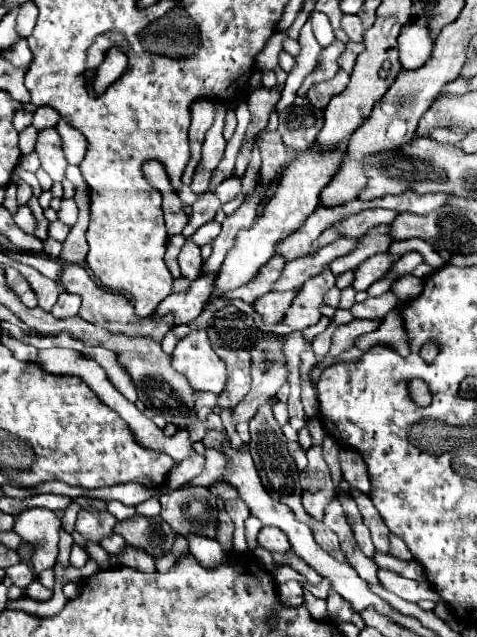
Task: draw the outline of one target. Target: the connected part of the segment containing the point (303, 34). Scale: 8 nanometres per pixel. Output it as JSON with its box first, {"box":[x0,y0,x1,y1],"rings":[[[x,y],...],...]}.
{"box":[275,20,322,113],"rings":[[[308,20],[304,24],[304,28],[300,30],[300,54],[296,56],[296,64],[292,68],[292,72],[288,74],[288,80],[286,80],[286,86],[282,90],[282,96],[278,100],[278,104],[275,106],[277,113],[282,112],[284,108],[288,108],[294,100],[296,100],[298,88],[300,84],[304,82],[304,78],[312,72],[312,68],[318,66],[318,56],[322,52],[320,44],[316,42],[314,34],[312,34],[312,22]]]}

